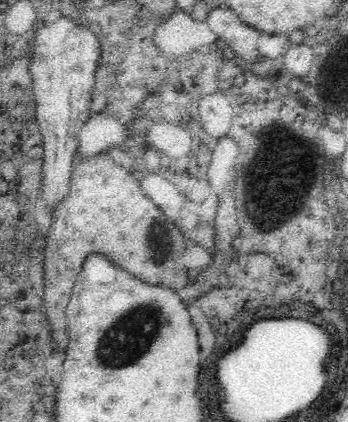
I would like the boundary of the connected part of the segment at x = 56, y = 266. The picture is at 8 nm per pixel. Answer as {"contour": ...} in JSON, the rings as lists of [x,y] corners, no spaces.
{"contour":[[[102,152],[101,154],[82,159],[80,155],[76,154],[73,161],[73,170],[71,174],[71,184],[68,196],[62,200],[62,202],[58,202],[57,206],[54,208],[51,214],[51,226],[50,230],[48,230],[48,235],[45,236],[45,250],[44,255],[44,284],[45,291],[42,294],[41,305],[43,307],[43,312],[46,315],[46,321],[48,322],[48,326],[50,326],[50,330],[52,330],[52,340],[54,340],[54,346],[60,346],[60,348],[66,348],[66,344],[68,344],[68,330],[69,325],[67,324],[67,315],[66,310],[69,303],[69,298],[71,297],[77,276],[81,271],[81,264],[86,260],[88,254],[90,252],[102,252],[102,254],[106,254],[118,268],[124,268],[126,272],[130,272],[130,274],[134,274],[134,276],[138,276],[138,278],[142,278],[144,282],[149,282],[150,284],[163,284],[172,290],[179,291],[181,288],[186,286],[186,282],[188,282],[188,274],[187,269],[183,264],[183,252],[184,252],[184,238],[182,232],[176,225],[175,222],[168,222],[168,218],[158,210],[158,206],[140,190],[140,186],[138,186],[138,180],[136,180],[136,176],[134,176],[134,172],[132,170],[126,170],[126,168],[122,167],[120,163],[116,164],[114,159],[108,152]]]}

